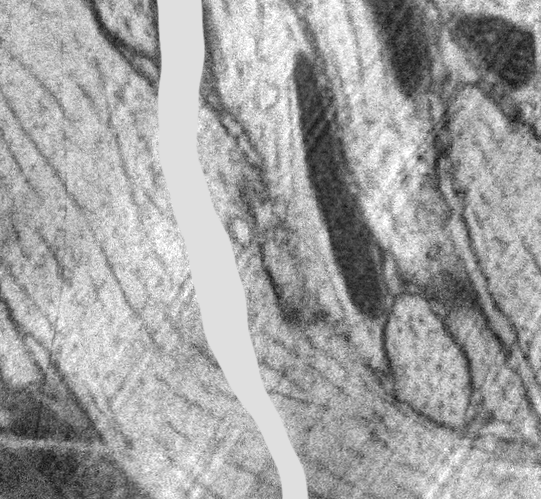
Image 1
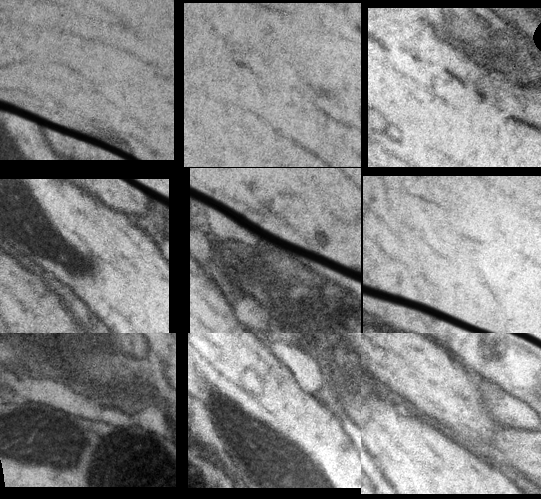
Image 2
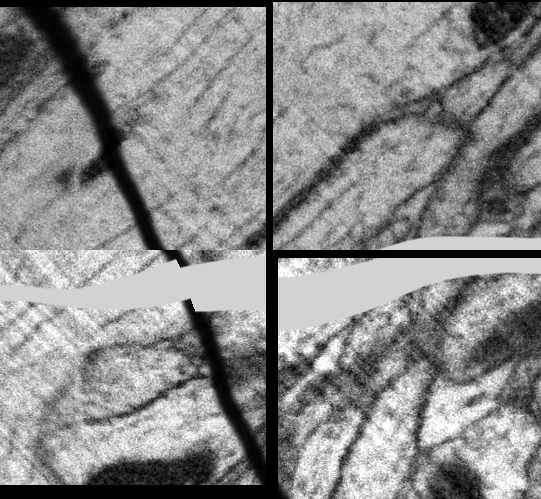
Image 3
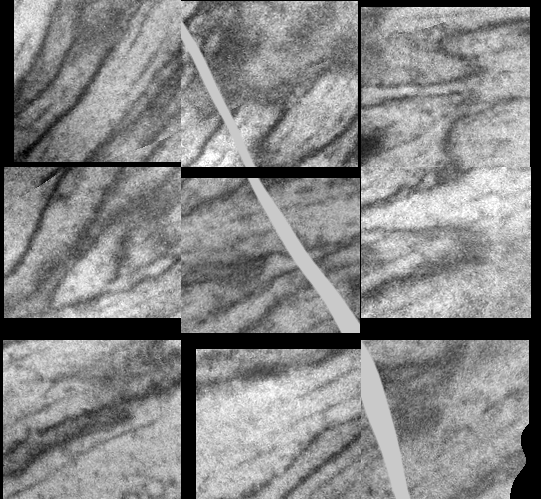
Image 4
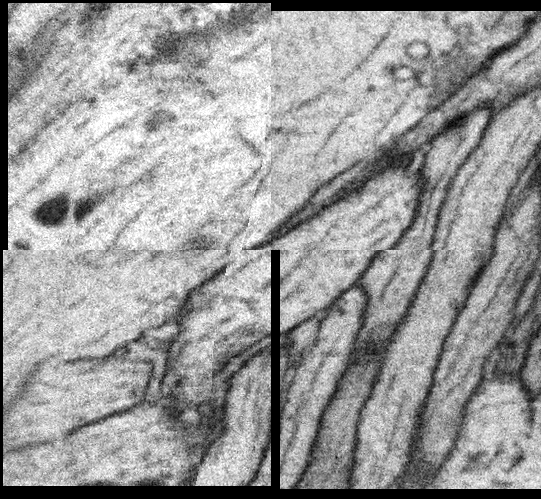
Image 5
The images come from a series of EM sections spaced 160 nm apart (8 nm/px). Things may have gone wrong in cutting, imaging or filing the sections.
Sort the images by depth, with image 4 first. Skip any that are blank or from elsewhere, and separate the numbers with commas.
4, 5, 3, 2, 1

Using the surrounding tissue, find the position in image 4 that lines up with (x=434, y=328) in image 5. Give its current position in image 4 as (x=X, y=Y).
(x=137, y=122)

